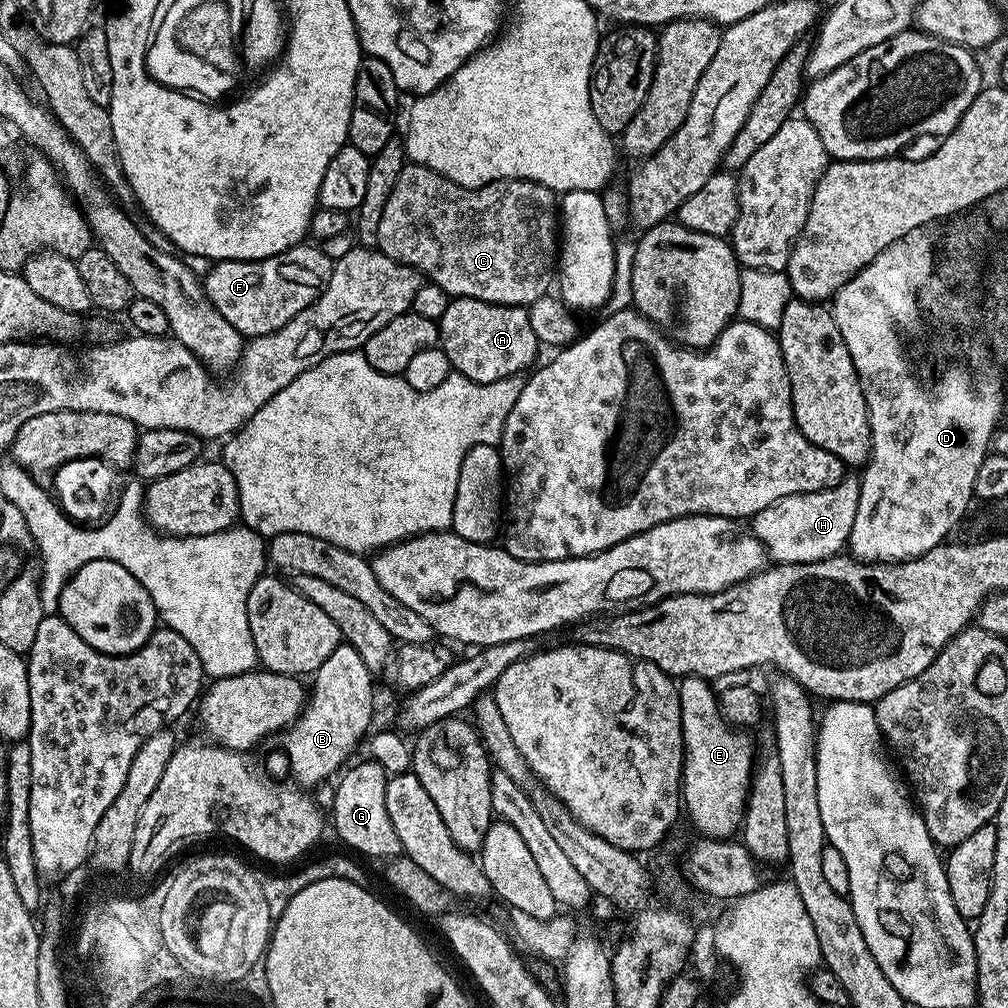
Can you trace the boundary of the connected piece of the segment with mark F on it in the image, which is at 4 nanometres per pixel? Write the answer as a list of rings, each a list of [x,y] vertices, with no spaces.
[[[301,242],[295,248],[265,260],[217,260],[202,278],[206,298],[210,298],[214,310],[218,310],[218,314],[222,314],[222,318],[226,318],[226,322],[230,322],[230,326],[234,326],[234,330],[244,337],[269,336],[274,330],[286,326],[294,314],[302,314],[302,310],[306,310],[306,306],[310,306],[319,298],[322,290],[326,290],[334,260],[320,248],[323,247]]]

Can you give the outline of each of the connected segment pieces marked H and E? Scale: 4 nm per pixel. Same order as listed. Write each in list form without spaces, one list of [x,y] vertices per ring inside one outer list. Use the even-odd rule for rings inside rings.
[[[848,474],[833,488],[787,496],[751,517],[750,531],[758,538],[767,559],[776,564],[809,564],[843,553],[858,509],[859,488],[859,479]]]
[[[686,676],[679,681],[684,774],[682,804],[701,837],[727,840],[741,827],[749,783],[757,757],[757,745],[747,731],[737,730],[724,721],[717,693],[701,676]]]

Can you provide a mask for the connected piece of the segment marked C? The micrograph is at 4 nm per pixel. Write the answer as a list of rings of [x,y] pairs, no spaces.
[[[408,162],[405,163],[402,174],[398,174],[398,182],[394,182],[394,190],[390,190],[390,198],[386,198],[386,206],[382,210],[382,222],[378,222],[376,242],[379,251],[385,252],[399,264],[410,266],[415,272],[419,272],[421,277],[427,278],[442,290],[446,290],[449,298],[465,296],[491,304],[523,308],[538,302],[538,298],[549,295],[551,288],[548,287],[551,284],[553,287],[554,284],[554,273],[558,268],[558,196],[557,193],[533,180],[495,180],[481,188],[463,188],[450,182],[450,178],[446,178],[426,166]]]

